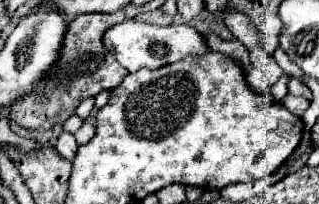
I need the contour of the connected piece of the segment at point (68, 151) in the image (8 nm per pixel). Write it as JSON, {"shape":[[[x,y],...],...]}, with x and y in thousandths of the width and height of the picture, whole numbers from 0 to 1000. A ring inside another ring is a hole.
{"shape":[[[207,647],[182,657],[176,735],[182,735],[182,755],[188,755],[194,775],[207,775],[207,784],[219,784],[219,794],[226,794],[226,784],[232,784],[232,765],[238,765],[238,735],[245,735],[245,706],[238,706],[232,657],[207,657]]]}

